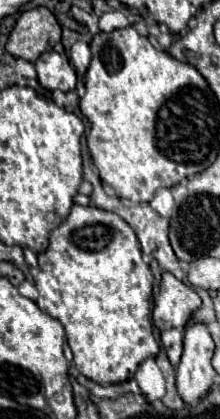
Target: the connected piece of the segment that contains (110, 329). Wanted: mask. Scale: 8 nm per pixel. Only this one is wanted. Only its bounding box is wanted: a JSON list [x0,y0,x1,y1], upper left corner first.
[34,206,158,384]

